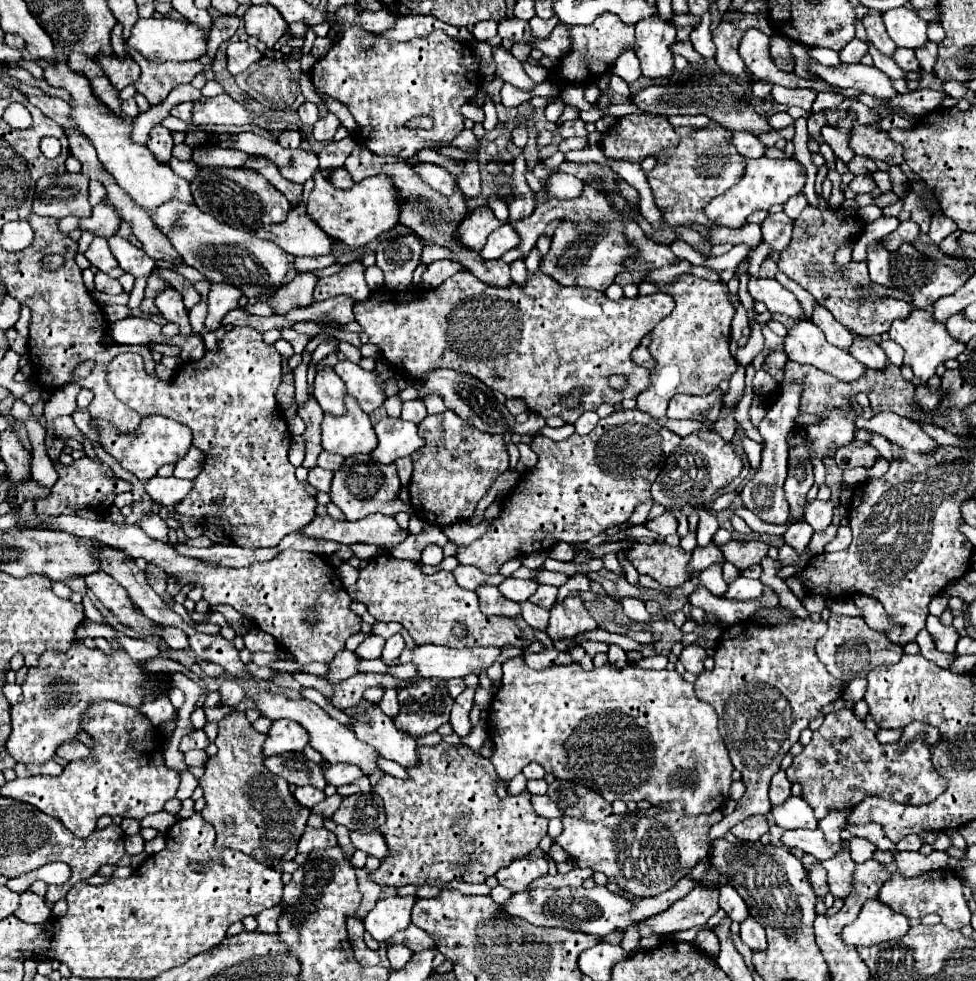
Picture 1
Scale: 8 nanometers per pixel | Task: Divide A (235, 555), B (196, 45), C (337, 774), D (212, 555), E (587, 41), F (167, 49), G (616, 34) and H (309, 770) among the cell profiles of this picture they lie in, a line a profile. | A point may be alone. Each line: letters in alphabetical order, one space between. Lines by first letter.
A D
B F
C
E G
H

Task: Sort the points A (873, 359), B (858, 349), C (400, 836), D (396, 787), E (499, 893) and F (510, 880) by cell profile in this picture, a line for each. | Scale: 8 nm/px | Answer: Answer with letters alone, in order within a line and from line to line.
A B
C D
E
F

